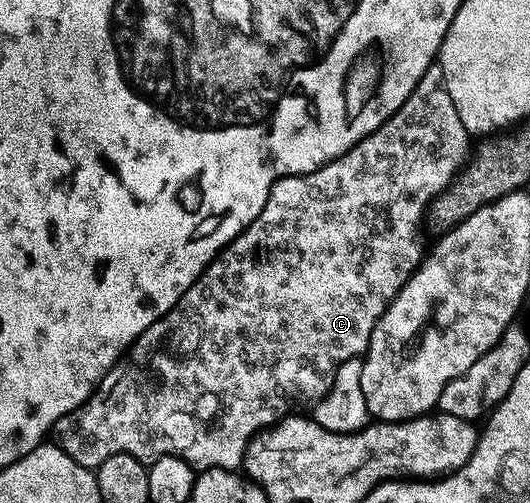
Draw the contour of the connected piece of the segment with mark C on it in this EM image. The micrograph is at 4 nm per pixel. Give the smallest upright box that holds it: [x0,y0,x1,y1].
[55,64,471,471]

